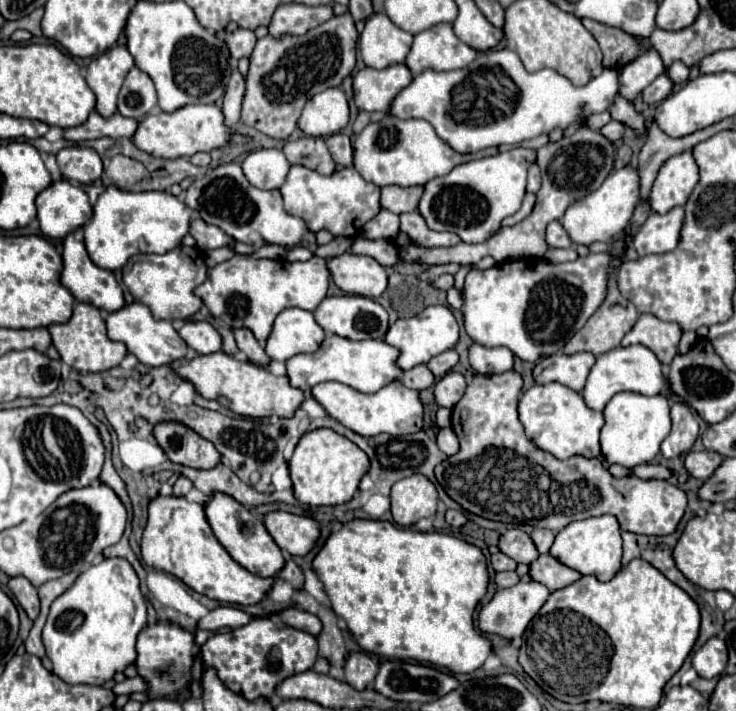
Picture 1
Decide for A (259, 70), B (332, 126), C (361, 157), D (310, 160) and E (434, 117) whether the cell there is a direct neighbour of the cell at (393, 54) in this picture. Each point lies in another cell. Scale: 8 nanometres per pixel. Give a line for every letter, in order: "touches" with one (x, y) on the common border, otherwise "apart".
A: touches (357, 46)
B: apart
C: apart
D: apart
E: apart

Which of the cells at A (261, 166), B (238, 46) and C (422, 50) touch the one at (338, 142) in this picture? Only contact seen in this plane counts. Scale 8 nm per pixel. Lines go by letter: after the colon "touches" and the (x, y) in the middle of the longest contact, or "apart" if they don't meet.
A: apart
B: apart
C: apart

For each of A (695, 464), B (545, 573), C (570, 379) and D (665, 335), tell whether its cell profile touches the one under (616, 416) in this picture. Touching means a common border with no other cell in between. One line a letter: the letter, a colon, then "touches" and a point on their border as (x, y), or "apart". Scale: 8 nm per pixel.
A: apart
B: apart
C: apart
D: apart

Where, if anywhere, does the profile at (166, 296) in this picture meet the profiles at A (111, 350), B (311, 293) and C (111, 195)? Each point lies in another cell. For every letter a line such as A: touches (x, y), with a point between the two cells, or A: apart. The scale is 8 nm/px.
A: apart
B: touches (198, 286)
C: touches (148, 253)

